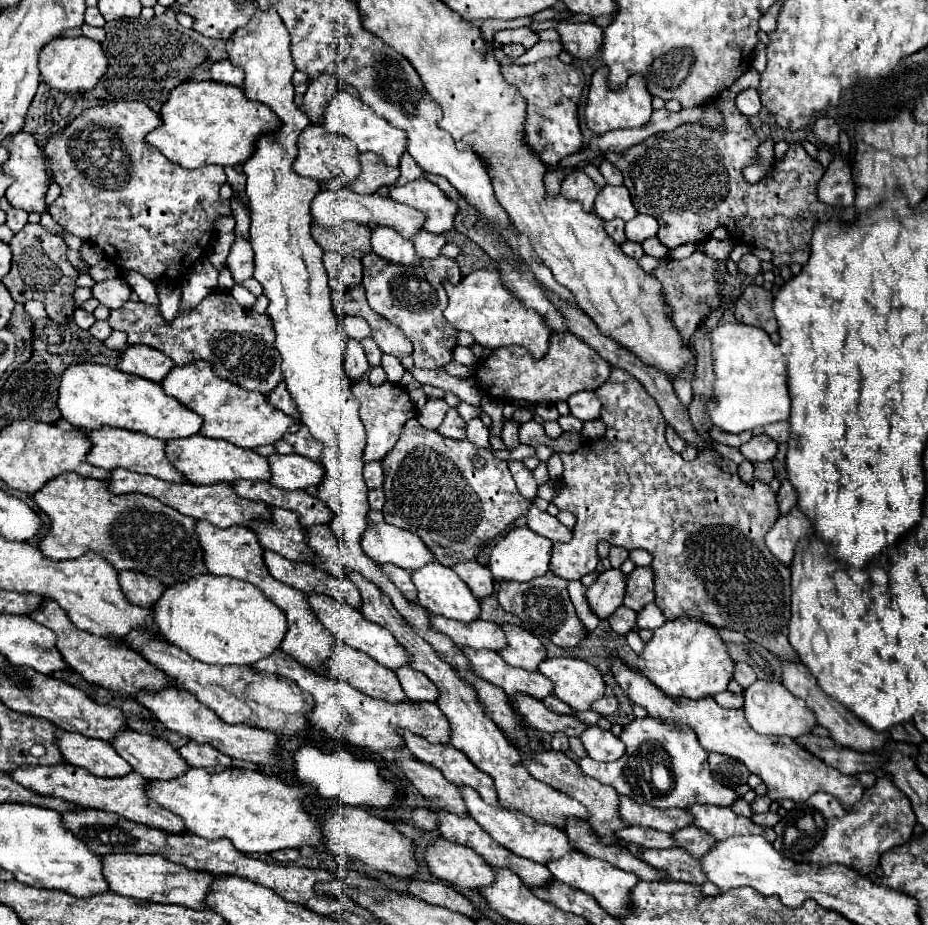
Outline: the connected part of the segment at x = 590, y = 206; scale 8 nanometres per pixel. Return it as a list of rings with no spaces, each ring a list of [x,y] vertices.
[[[576,169],[562,181],[562,197],[570,201],[580,201],[584,211],[594,211],[594,199],[600,193],[600,187],[582,171]]]

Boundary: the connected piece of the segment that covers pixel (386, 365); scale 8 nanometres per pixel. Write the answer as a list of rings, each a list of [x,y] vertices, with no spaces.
[[[382,355],[382,369],[386,371],[388,381],[390,381],[390,383],[394,383],[394,385],[398,385],[398,383],[400,383],[400,379],[402,379],[402,375],[404,375],[404,371],[406,371],[406,369],[402,367],[400,359],[390,357],[390,355]]]

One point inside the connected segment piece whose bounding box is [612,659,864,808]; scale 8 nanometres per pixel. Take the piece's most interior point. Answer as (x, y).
(789, 772)

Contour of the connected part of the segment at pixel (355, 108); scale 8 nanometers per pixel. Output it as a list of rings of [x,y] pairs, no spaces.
[[[336,91],[334,97],[326,103],[326,107],[322,111],[322,127],[330,133],[340,133],[340,135],[348,137],[358,147],[360,153],[364,153],[364,151],[376,153],[390,167],[398,167],[400,157],[406,151],[406,131],[390,125],[386,119],[378,117],[366,103],[362,103],[360,99],[352,97],[346,91]]]

